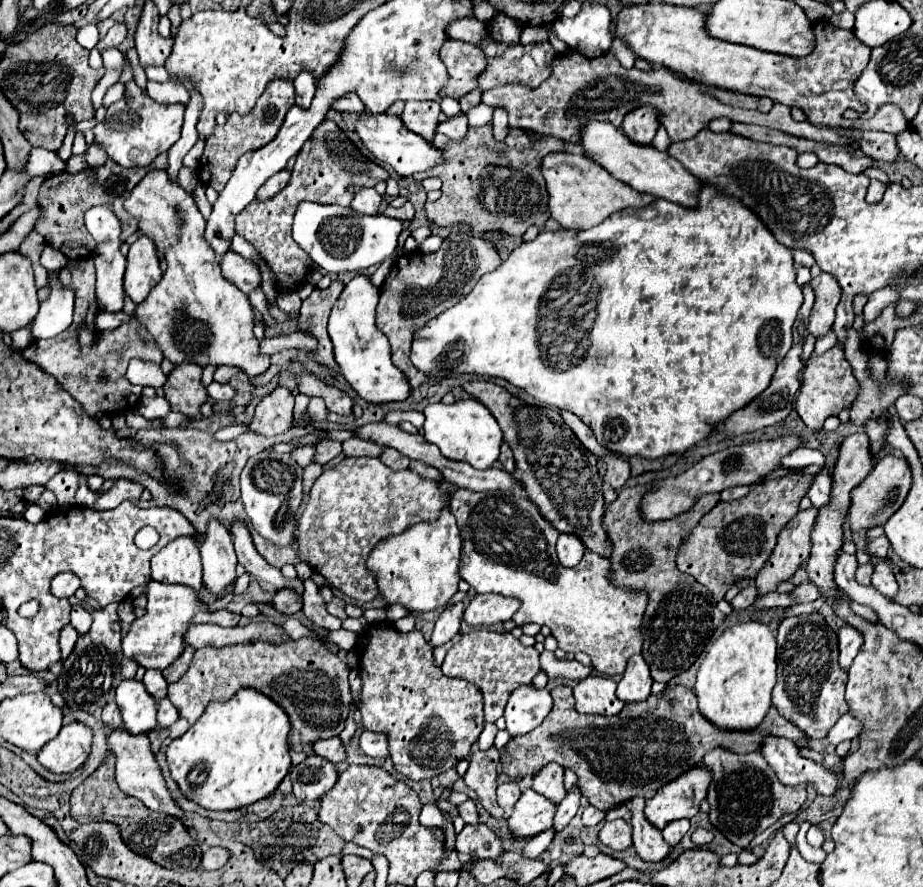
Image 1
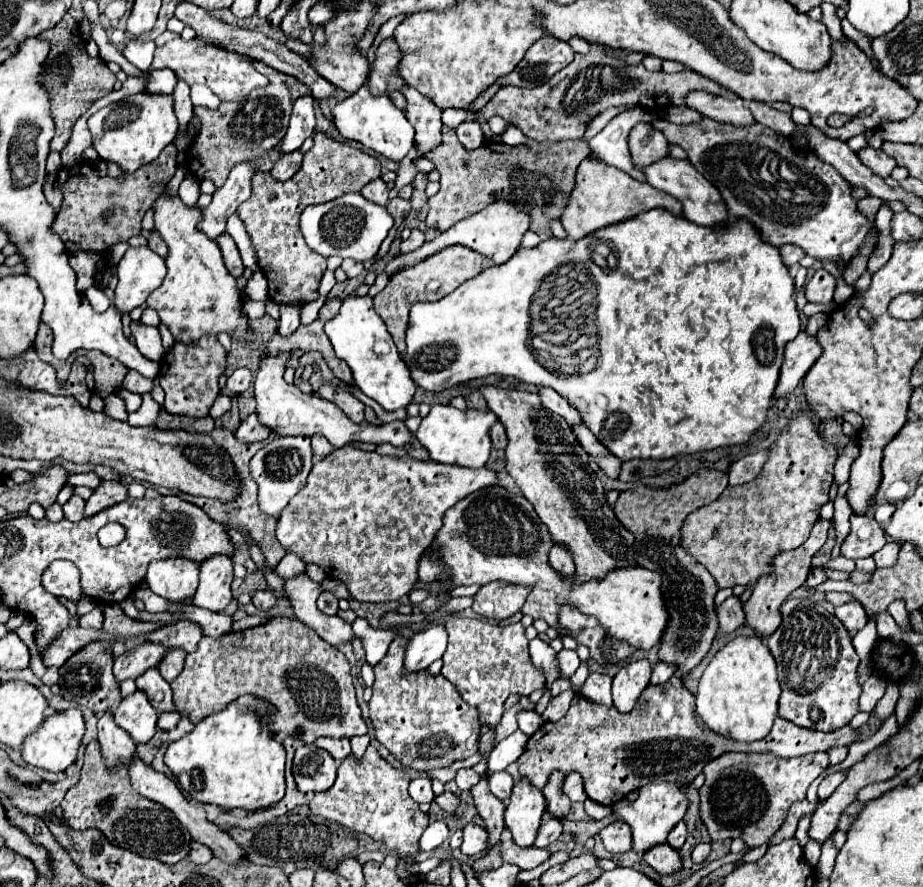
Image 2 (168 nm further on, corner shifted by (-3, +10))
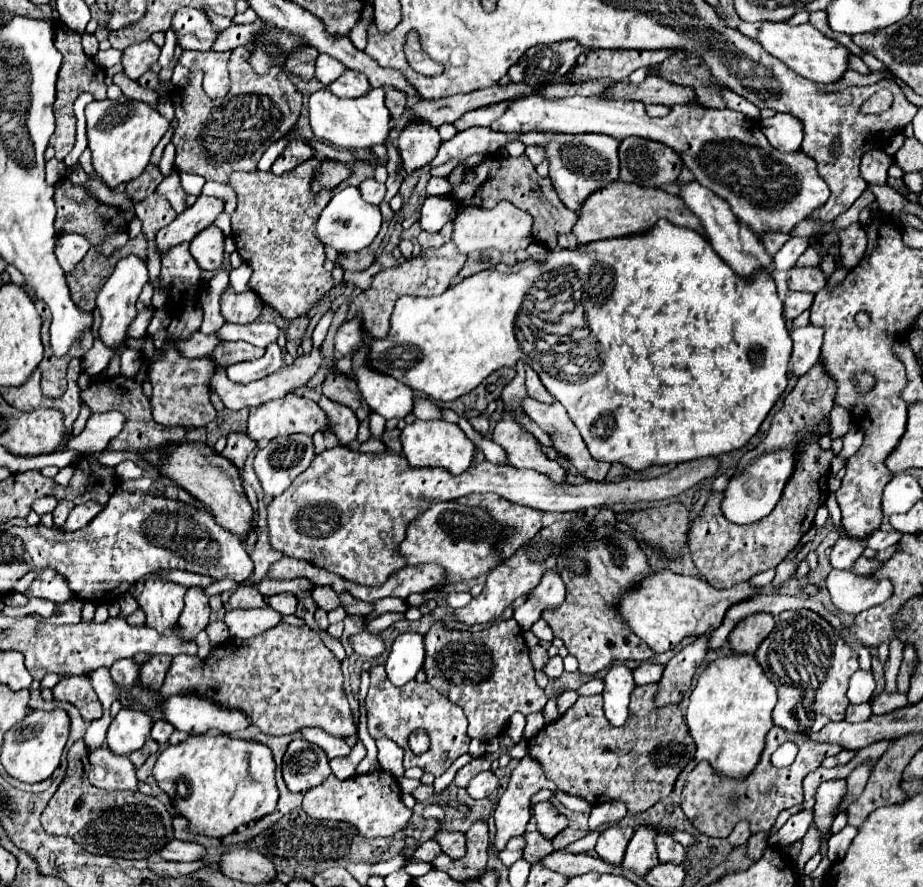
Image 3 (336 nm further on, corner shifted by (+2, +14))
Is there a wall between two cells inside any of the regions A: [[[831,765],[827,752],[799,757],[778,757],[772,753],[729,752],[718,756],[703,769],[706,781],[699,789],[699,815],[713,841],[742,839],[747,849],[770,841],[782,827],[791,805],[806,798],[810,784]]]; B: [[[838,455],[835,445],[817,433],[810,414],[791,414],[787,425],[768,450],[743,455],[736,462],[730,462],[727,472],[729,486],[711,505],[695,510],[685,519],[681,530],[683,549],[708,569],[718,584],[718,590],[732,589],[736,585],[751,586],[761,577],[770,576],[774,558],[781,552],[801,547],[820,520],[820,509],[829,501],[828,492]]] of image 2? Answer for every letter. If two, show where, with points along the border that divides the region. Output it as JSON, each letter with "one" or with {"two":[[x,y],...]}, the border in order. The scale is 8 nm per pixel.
{"A":"one","B":{"two":[[767,450],[766,460],[757,475],[751,480],[729,486]]}}

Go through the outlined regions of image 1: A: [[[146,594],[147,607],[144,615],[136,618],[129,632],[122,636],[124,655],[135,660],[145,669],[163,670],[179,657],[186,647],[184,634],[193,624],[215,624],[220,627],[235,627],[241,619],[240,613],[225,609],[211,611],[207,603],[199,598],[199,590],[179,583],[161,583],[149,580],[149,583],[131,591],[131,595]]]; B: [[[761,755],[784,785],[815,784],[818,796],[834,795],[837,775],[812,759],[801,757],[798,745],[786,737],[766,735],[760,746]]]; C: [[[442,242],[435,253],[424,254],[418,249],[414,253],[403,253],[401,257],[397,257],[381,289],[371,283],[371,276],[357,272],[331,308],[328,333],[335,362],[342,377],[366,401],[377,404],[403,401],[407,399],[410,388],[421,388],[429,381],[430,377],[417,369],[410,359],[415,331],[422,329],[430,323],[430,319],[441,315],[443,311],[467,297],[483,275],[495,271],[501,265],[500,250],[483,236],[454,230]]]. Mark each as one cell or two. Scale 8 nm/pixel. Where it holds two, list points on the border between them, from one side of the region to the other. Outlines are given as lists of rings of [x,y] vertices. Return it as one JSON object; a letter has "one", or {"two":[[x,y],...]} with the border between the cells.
{"A":"one","B":"one","C":{"two":[[380,289],[375,310],[375,325],[386,337],[390,358],[410,387]]}}

